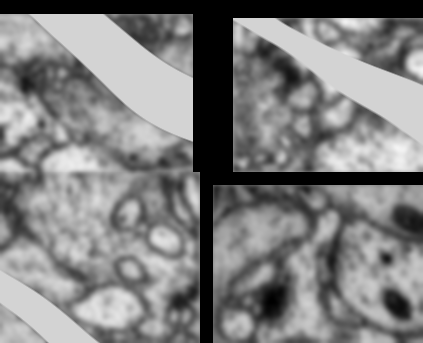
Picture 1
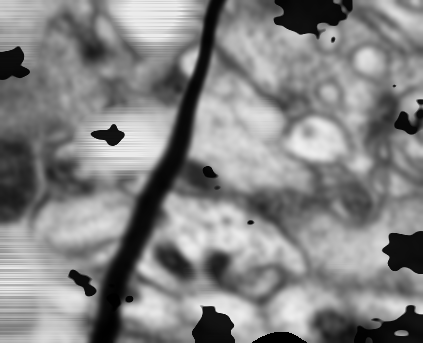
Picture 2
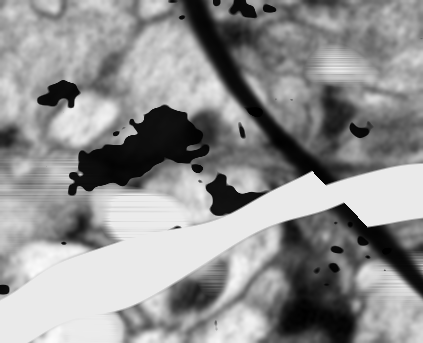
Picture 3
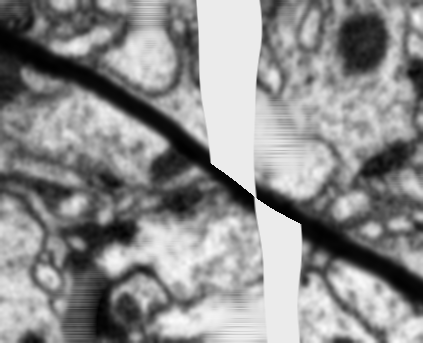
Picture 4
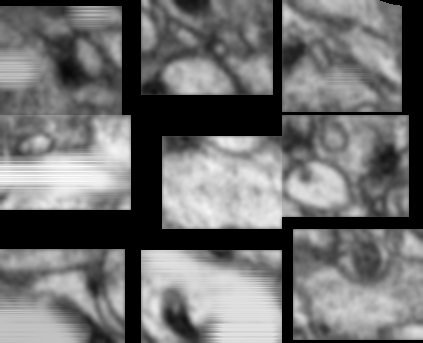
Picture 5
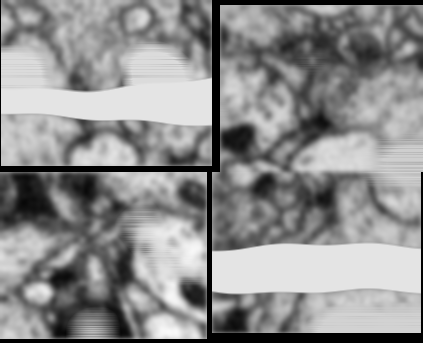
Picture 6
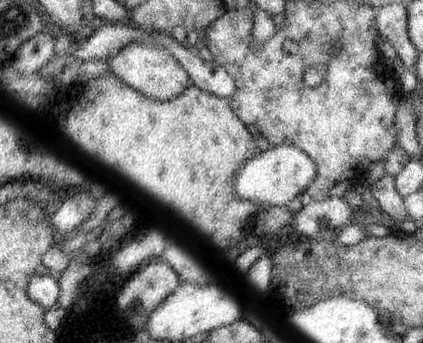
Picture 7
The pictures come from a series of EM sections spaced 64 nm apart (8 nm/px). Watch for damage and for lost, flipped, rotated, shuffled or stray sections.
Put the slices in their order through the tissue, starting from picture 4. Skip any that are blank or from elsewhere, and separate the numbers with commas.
4, 7, 3, 6, 1, 2, 5

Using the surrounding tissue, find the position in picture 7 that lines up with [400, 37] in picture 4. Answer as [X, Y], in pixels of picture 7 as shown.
[368, 39]

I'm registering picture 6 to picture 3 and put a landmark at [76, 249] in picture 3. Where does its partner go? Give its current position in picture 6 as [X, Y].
[326, 143]

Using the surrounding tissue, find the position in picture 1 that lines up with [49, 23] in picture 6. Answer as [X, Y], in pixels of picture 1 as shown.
[39, 228]

